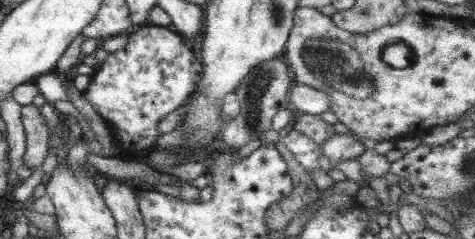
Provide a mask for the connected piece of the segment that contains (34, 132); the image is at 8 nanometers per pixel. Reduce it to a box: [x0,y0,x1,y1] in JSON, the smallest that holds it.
[21,105,50,169]

